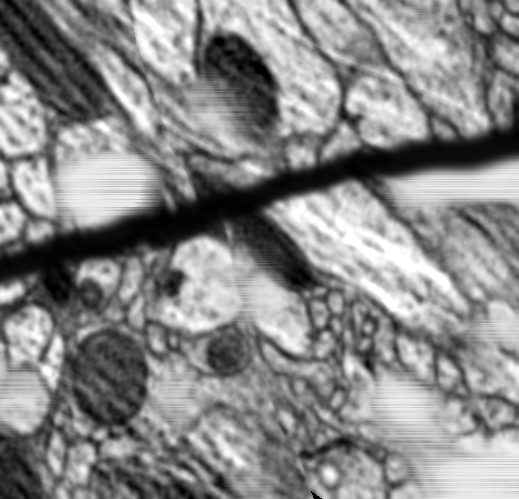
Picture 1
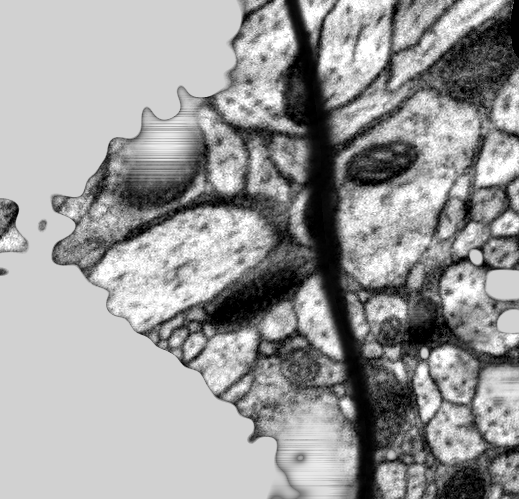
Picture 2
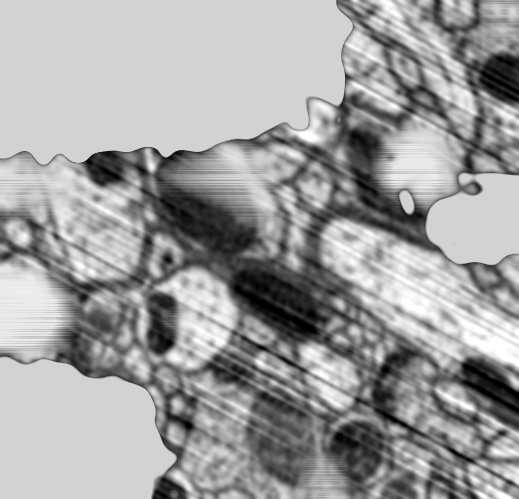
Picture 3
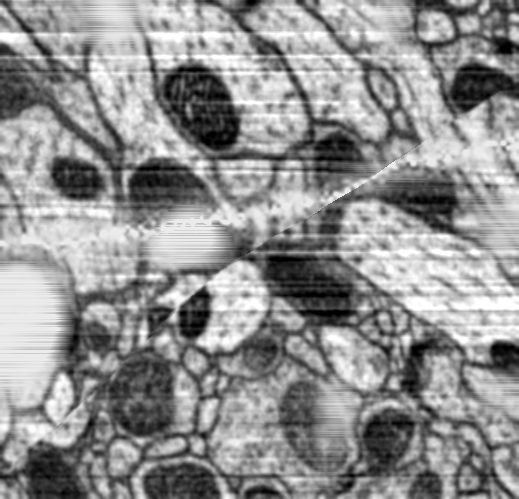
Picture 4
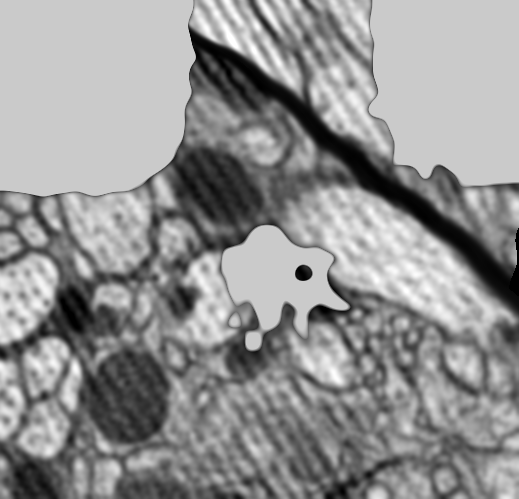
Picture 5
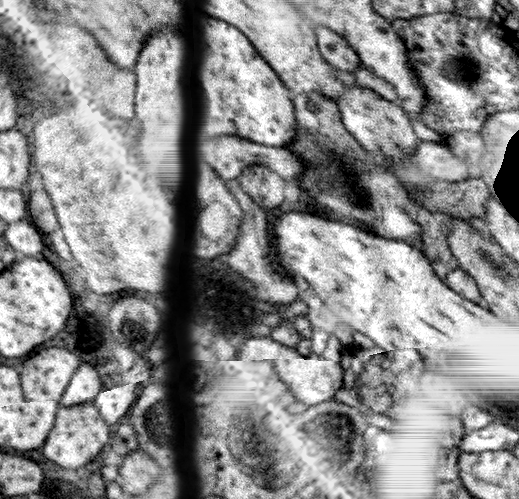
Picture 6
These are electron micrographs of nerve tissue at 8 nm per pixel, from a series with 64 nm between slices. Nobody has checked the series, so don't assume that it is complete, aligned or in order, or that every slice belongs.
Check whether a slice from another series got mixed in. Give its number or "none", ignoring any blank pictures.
none

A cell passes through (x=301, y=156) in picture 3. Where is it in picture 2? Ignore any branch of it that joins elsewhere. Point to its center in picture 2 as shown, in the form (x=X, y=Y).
(x=298, y=157)

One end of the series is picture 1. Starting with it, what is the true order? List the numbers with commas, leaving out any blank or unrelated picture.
1, 5, 2, 4, 3, 6

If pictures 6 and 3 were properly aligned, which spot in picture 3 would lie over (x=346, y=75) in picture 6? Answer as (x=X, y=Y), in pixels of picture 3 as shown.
(x=403, y=82)

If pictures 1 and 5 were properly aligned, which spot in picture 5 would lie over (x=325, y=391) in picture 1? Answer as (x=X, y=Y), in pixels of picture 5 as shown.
(x=367, y=416)

